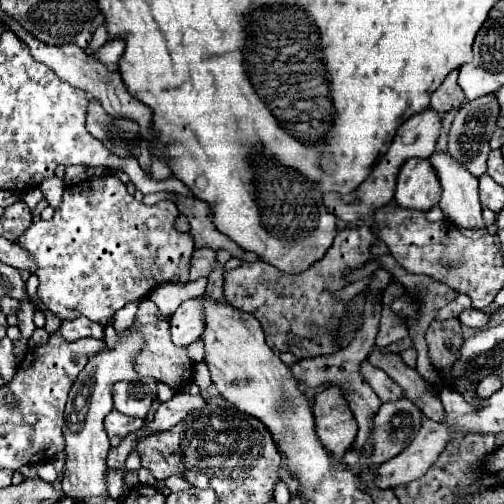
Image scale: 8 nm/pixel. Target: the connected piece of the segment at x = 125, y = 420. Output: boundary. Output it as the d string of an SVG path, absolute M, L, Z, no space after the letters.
M110 411L110 413L106 415L106 419L104 419L104 429L106 429L108 437L114 437L114 435L126 437L126 435L132 433L132 431L138 431L142 425L144 425L142 419L124 417L124 415L118 413L118 411Z

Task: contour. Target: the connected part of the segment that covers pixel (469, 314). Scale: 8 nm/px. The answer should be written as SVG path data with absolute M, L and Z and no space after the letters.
M466 309L460 317L460 323L464 323L466 327L474 327L474 329L484 329L490 321L490 315L486 311L478 311L478 309Z

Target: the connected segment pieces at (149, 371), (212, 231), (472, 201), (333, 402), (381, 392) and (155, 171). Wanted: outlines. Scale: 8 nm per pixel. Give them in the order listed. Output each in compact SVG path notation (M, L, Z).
M146 299L138 305L138 313L136 313L136 321L130 329L136 329L138 333L142 333L142 337L146 337L146 349L142 349L142 353L138 355L138 361L134 363L136 373L140 375L152 375L154 379L174 387L174 391L182 389L186 383L190 383L192 377L192 363L188 359L186 349L176 347L170 339L170 325L168 321L158 317L158 307L154 301Z
M174 195L172 201L176 203L180 215L184 215L188 219L190 235L192 235L196 247L212 247L214 251L226 249L236 259L240 259L244 255L244 251L234 241L230 241L222 233L218 233L218 229L214 227L212 219L210 219L210 207L208 205L204 205L198 199L184 197L184 195Z
M434 153L430 163L434 165L442 183L440 209L446 213L446 217L458 227L484 229L486 223L482 219L478 199L478 179L472 177L448 153Z
M328 387L314 401L316 433L328 453L334 453L334 461L342 461L342 455L350 449L356 439L358 423L342 397L338 387Z
M368 361L362 363L362 377L368 381L368 385L374 389L374 393L386 403L386 401L396 401L402 399L404 393L402 389L378 367L370 365Z
M152 155L152 169L150 169L150 175L152 175L154 179L162 181L162 179L168 179L168 177L172 175L172 171L170 171L170 167L168 167L164 161L160 161L158 157Z

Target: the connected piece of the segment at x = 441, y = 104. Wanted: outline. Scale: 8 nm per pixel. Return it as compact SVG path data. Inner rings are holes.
M452 71L452 73L444 79L444 83L440 85L440 89L434 91L430 105L432 105L432 109L434 109L436 113L444 115L444 113L448 113L448 111L452 111L452 109L460 109L460 107L464 105L466 97L464 97L462 89L458 87L456 79L458 79L458 71Z

